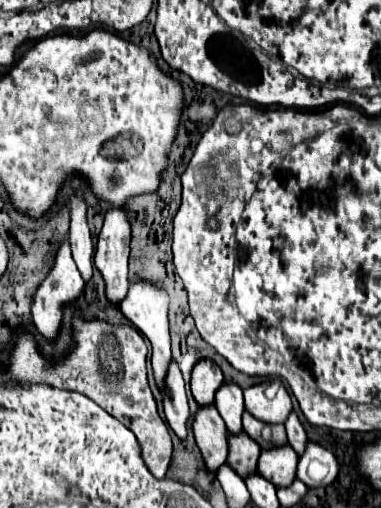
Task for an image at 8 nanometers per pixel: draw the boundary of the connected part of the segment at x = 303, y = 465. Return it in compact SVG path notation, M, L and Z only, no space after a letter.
M309 441L307 451L299 459L297 477L307 487L325 487L335 481L337 471L339 471L339 465L335 455L325 447Z

